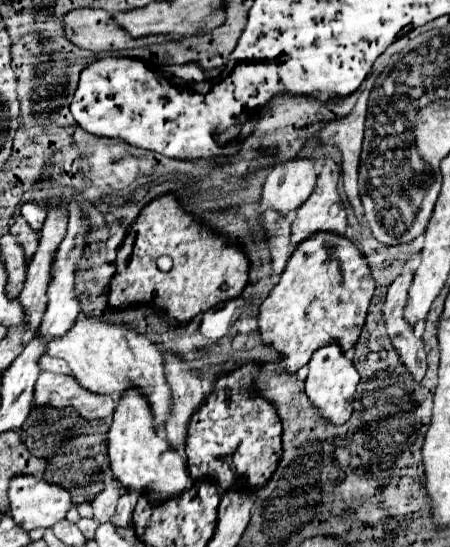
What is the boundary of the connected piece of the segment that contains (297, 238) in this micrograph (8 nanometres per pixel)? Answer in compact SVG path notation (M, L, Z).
M328 159L326 165L324 165L324 169L322 169L322 173L318 175L318 181L316 181L316 187L314 187L312 195L310 195L310 197L300 205L300 209L296 211L296 217L294 217L294 221L292 221L292 237L290 237L292 249L290 249L290 253L292 253L302 241L306 241L308 237L312 237L314 233L320 233L320 231L344 235L344 231L346 231L346 209L344 209L344 205L342 205L342 201L340 201L340 195L338 195L338 189L336 189L338 177L340 177L338 165L336 165L332 159Z

